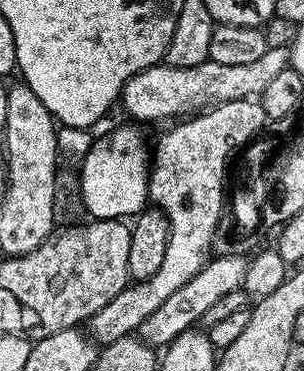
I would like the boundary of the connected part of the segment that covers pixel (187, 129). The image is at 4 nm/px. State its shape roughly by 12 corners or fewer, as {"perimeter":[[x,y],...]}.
{"perimeter":[[217,103],[156,143],[147,194],[165,261],[89,320],[96,344],[134,335],[213,251],[223,178],[268,122]]}

